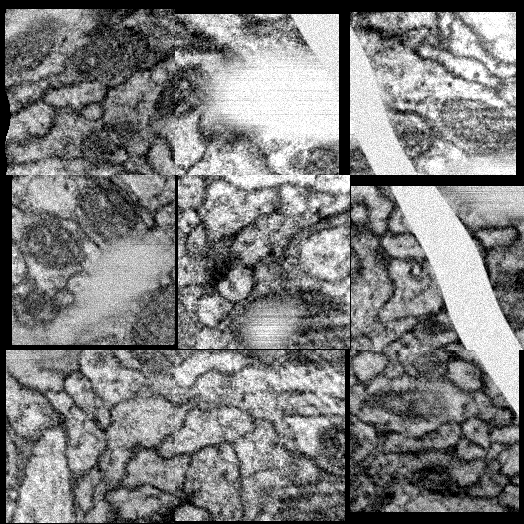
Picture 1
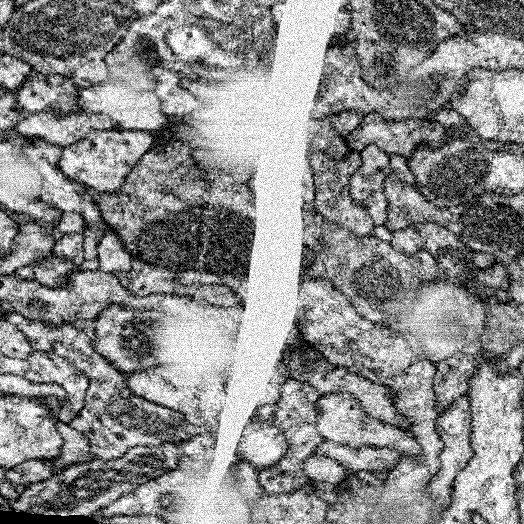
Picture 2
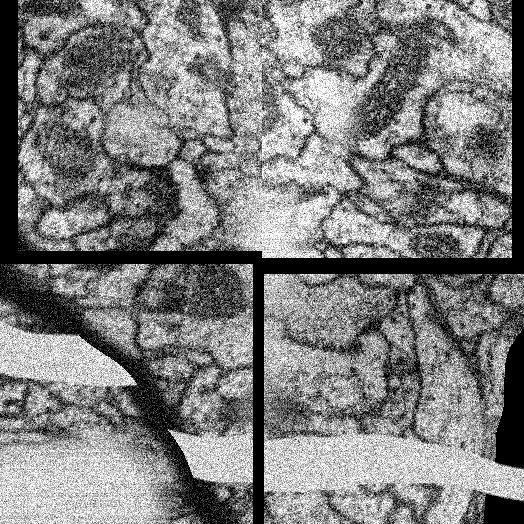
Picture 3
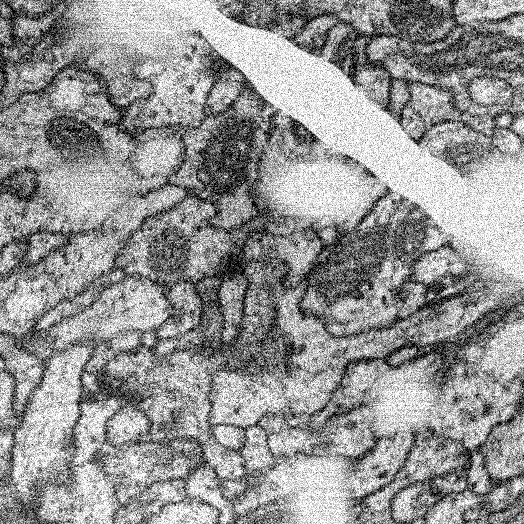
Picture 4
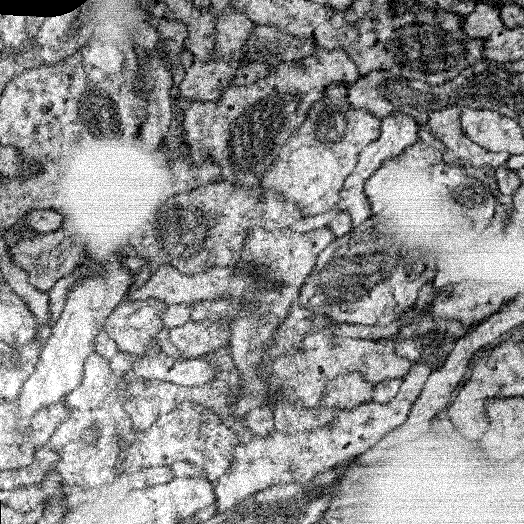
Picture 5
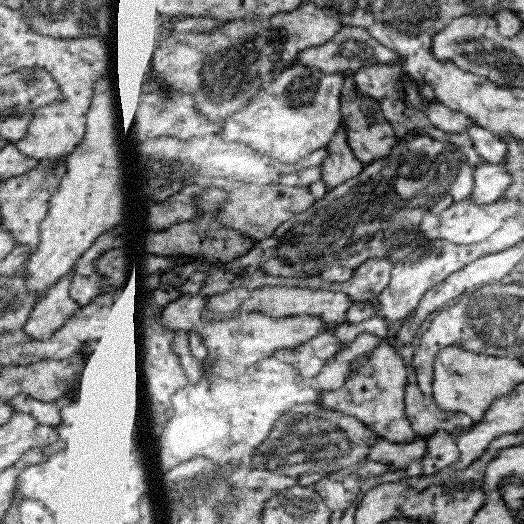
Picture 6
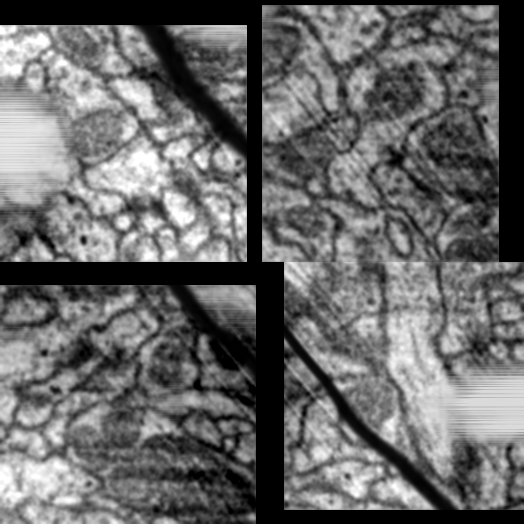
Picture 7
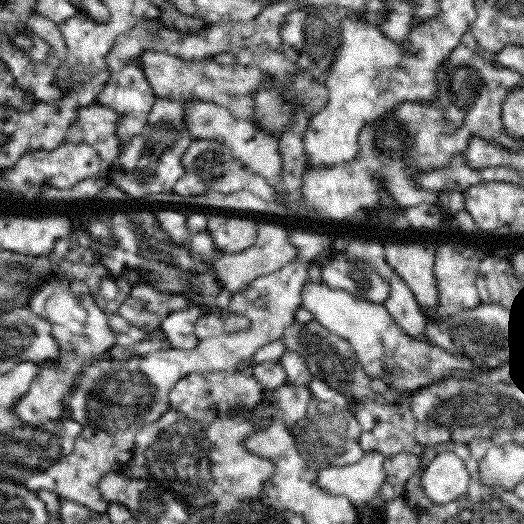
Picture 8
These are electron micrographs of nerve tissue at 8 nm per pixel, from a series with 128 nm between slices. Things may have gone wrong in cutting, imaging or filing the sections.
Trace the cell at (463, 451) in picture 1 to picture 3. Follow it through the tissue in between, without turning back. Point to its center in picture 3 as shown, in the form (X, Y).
(37, 402)

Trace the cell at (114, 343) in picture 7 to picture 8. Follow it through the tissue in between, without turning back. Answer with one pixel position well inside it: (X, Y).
(97, 126)

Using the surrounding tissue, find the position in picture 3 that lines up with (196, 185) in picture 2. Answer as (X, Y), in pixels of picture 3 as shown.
(214, 216)

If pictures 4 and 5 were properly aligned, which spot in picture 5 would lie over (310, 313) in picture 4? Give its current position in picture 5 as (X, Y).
(326, 301)

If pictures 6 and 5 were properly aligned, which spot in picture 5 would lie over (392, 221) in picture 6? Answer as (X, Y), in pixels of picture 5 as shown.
(408, 260)

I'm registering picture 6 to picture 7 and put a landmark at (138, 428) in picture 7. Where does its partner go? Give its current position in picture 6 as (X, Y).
(396, 171)

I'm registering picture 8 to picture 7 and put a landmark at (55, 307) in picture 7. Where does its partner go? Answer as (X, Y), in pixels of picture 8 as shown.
(37, 104)

